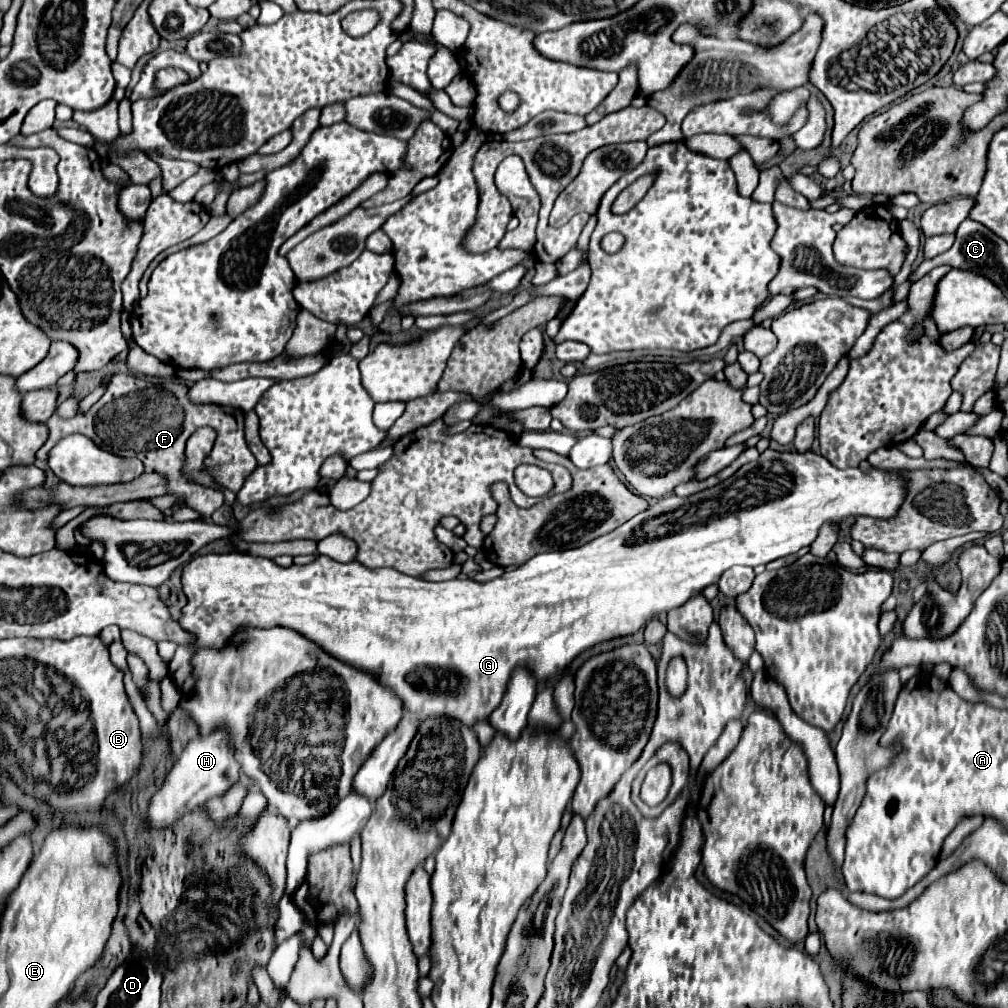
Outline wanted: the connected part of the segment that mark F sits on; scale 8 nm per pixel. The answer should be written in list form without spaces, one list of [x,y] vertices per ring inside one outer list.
[[[131,373],[113,375],[105,395],[87,413],[69,419],[59,417],[57,413],[51,415],[51,419],[47,421],[49,437],[45,445],[37,451],[37,459],[45,461],[59,439],[73,433],[81,433],[105,451],[125,457],[133,455],[141,459],[145,471],[157,471],[161,475],[167,475],[167,479],[171,479],[171,495],[183,499],[183,505],[197,509],[201,513],[201,519],[207,521],[213,512],[223,505],[222,492],[213,487],[203,487],[193,481],[187,481],[181,473],[185,465],[185,443],[195,433],[195,429],[209,425],[217,431],[215,447],[205,457],[203,465],[209,467],[217,483],[231,489],[233,493],[237,493],[239,487],[243,487],[245,479],[251,475],[251,471],[255,471],[257,461],[243,437],[243,411],[223,405],[195,405],[185,395],[185,383],[177,381],[179,379],[135,377]]]

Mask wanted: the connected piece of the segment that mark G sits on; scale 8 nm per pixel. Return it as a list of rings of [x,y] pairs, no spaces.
[[[767,449],[765,453],[761,453],[761,457],[755,463],[743,465],[735,475],[731,475],[729,479],[725,479],[723,483],[719,483],[719,485],[715,485],[711,489],[705,489],[705,491],[689,495],[689,497],[667,495],[667,497],[655,501],[653,505],[649,505],[643,513],[635,515],[633,519],[629,519],[627,523],[623,523],[621,527],[617,527],[615,531],[611,531],[611,533],[607,533],[607,535],[603,535],[603,537],[599,537],[599,539],[595,539],[595,541],[591,541],[591,543],[587,543],[587,545],[583,545],[579,549],[567,549],[567,551],[557,551],[557,553],[539,553],[533,559],[529,559],[527,563],[519,565],[513,571],[505,571],[501,577],[497,577],[497,579],[493,579],[489,583],[475,583],[469,577],[467,579],[441,581],[441,583],[429,583],[429,581],[421,581],[417,577],[403,575],[403,573],[399,573],[395,569],[385,569],[383,567],[383,569],[375,569],[373,571],[373,569],[363,567],[361,563],[337,563],[337,561],[333,561],[333,559],[329,559],[325,555],[319,555],[317,561],[313,561],[309,565],[291,565],[291,567],[279,567],[271,559],[253,557],[253,555],[241,555],[241,553],[197,555],[195,559],[191,559],[183,567],[181,583],[183,583],[183,593],[187,595],[187,605],[183,607],[183,615],[179,619],[179,625],[187,633],[195,635],[195,643],[191,643],[191,645],[179,645],[177,647],[177,653],[175,653],[173,661],[169,663],[169,677],[173,679],[173,683],[177,685],[177,689],[183,695],[187,695],[195,687],[195,679],[191,675],[191,659],[197,653],[199,647],[223,649],[225,645],[229,645],[233,641],[233,637],[243,627],[259,627],[259,629],[287,627],[287,629],[293,629],[293,631],[301,633],[303,637],[311,639],[313,643],[317,643],[331,657],[335,657],[335,659],[339,659],[339,661],[343,661],[343,663],[347,663],[351,667],[359,667],[359,669],[365,669],[365,671],[375,671],[383,679],[383,683],[387,683],[395,691],[395,695],[399,695],[399,699],[405,705],[405,711],[413,719],[425,721],[429,717],[451,717],[451,719],[461,721],[463,725],[473,727],[477,721],[489,719],[491,711],[495,707],[499,707],[499,703],[503,699],[503,691],[507,689],[511,671],[515,667],[527,667],[527,669],[531,669],[533,675],[537,677],[537,681],[553,677],[553,675],[561,673],[579,653],[591,649],[593,645],[609,641],[609,639],[615,639],[615,637],[625,637],[625,635],[637,633],[647,623],[647,619],[651,619],[653,615],[669,611],[669,609],[675,609],[675,607],[681,607],[687,599],[691,599],[693,595],[701,593],[707,585],[717,583],[719,577],[721,577],[721,573],[727,571],[729,567],[733,567],[733,565],[747,565],[747,567],[767,565],[773,559],[797,553],[801,547],[811,545],[815,541],[817,533],[819,533],[819,527],[825,521],[843,523],[847,517],[853,519],[857,515],[879,517],[879,519],[893,517],[899,511],[899,507],[901,507],[901,503],[905,499],[905,485],[907,485],[907,479],[903,477],[903,473],[887,473],[887,471],[873,469],[873,467],[871,467],[871,471],[867,475],[861,473],[859,467],[855,467],[855,469],[843,469],[841,471],[841,469],[833,467],[827,459],[823,459],[821,455],[811,453],[811,451],[807,451],[807,453],[779,453],[779,451]]]

